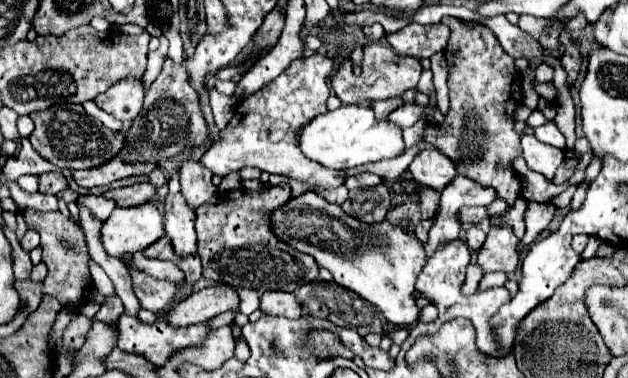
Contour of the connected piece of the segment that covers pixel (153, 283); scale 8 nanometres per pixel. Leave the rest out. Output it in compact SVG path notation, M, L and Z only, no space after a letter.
M123 254L121 260L129 268L131 282L133 282L133 292L139 298L139 304L145 310L151 310L151 312L163 312L163 308L173 300L177 286L171 284L171 282L157 280L157 278L145 274L145 272L133 270L131 268L131 254Z

